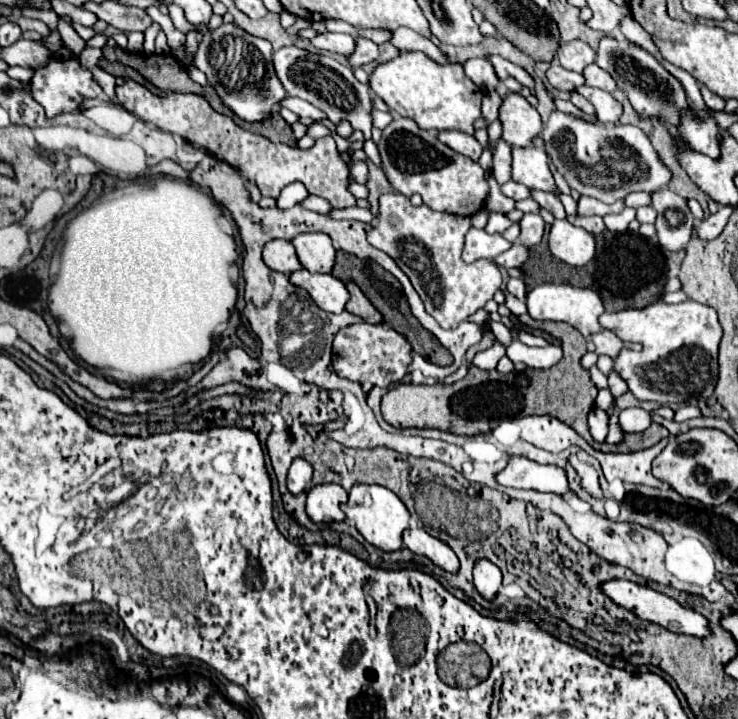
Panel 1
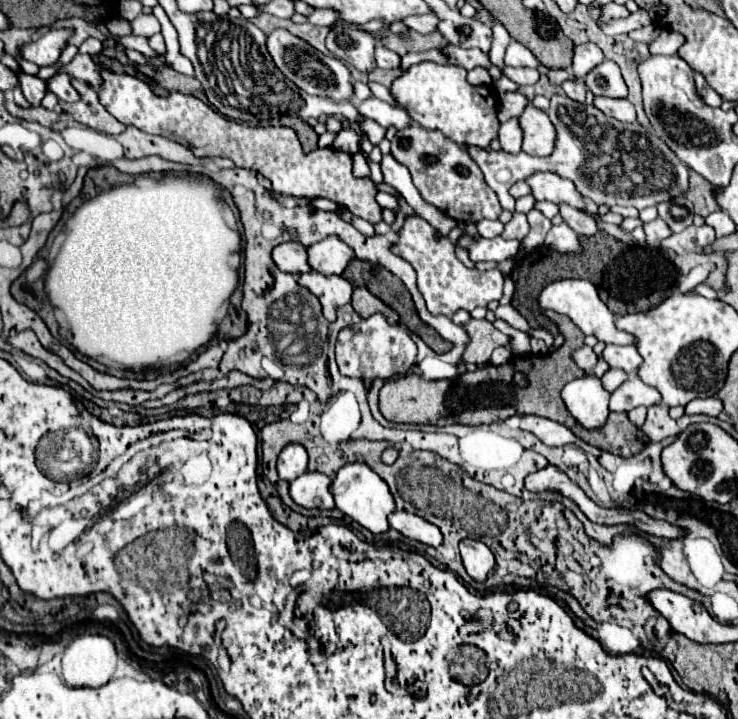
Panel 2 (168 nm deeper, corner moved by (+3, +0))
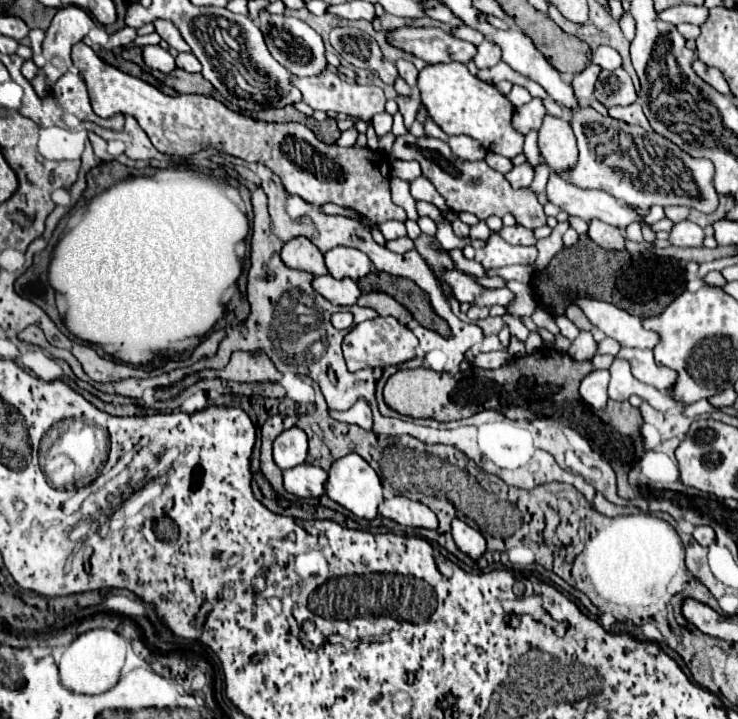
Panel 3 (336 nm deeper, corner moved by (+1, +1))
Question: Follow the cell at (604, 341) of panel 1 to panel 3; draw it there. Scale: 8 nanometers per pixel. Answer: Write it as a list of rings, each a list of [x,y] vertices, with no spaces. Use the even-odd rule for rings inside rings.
[[[620,349],[618,357],[630,361],[632,375],[636,379],[656,387],[658,391],[670,391],[678,377],[678,373],[674,369],[656,365],[652,349]]]

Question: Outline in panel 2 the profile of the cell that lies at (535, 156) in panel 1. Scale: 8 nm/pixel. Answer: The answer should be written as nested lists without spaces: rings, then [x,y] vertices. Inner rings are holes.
[[[536,172],[526,178],[526,184],[532,188],[532,196],[536,200],[548,200],[554,204],[564,202],[574,208],[586,208],[574,184],[570,180],[560,178],[556,172]]]

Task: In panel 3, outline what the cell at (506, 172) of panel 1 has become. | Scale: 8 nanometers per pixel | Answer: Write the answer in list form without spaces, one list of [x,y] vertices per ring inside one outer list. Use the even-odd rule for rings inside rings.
[[[532,99],[528,105],[516,109],[512,123],[514,123],[514,127],[518,127],[518,131],[522,131],[526,135],[526,131],[530,131],[530,127],[540,129],[544,115],[546,115],[546,107],[544,107],[542,99]]]

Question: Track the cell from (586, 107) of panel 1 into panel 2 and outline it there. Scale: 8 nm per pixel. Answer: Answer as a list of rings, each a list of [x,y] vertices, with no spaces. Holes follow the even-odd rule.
[[[568,80],[562,84],[564,92],[568,98],[576,100],[576,102],[584,102],[584,96],[586,96],[586,84],[580,82],[580,80]]]

